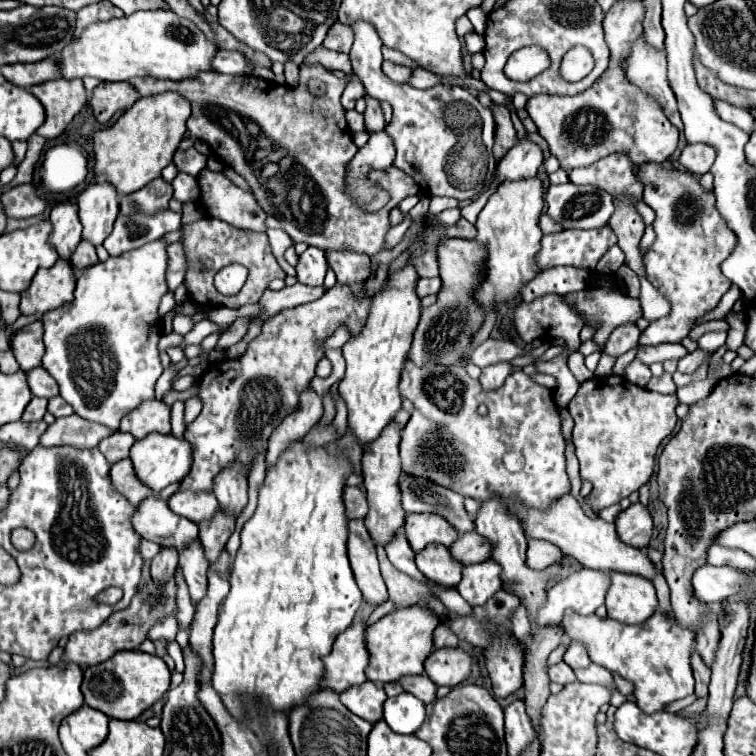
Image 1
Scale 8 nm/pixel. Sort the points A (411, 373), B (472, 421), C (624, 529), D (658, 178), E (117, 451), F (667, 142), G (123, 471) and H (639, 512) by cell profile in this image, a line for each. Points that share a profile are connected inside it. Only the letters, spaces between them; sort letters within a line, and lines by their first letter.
A B
C H
D
E
F
G

